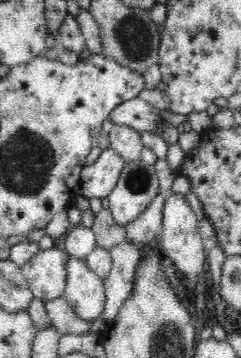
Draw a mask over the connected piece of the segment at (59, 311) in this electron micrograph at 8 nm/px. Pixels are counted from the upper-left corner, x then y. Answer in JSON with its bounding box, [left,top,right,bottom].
[43,297,91,335]

